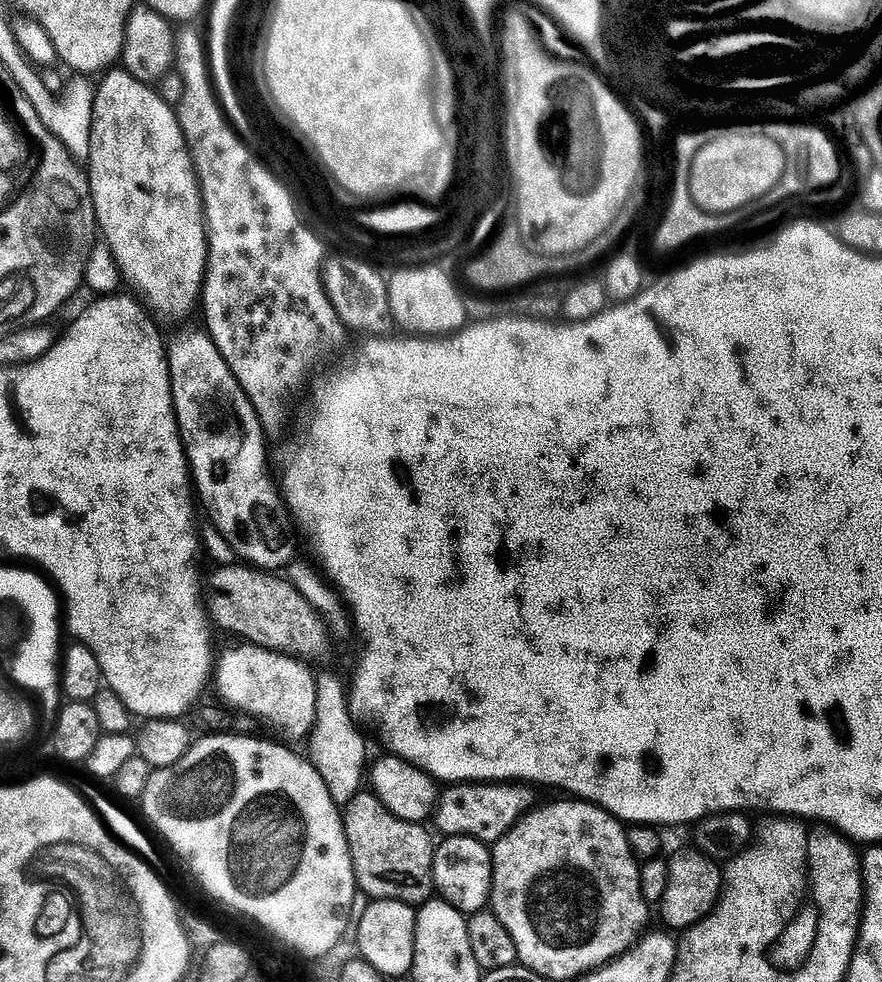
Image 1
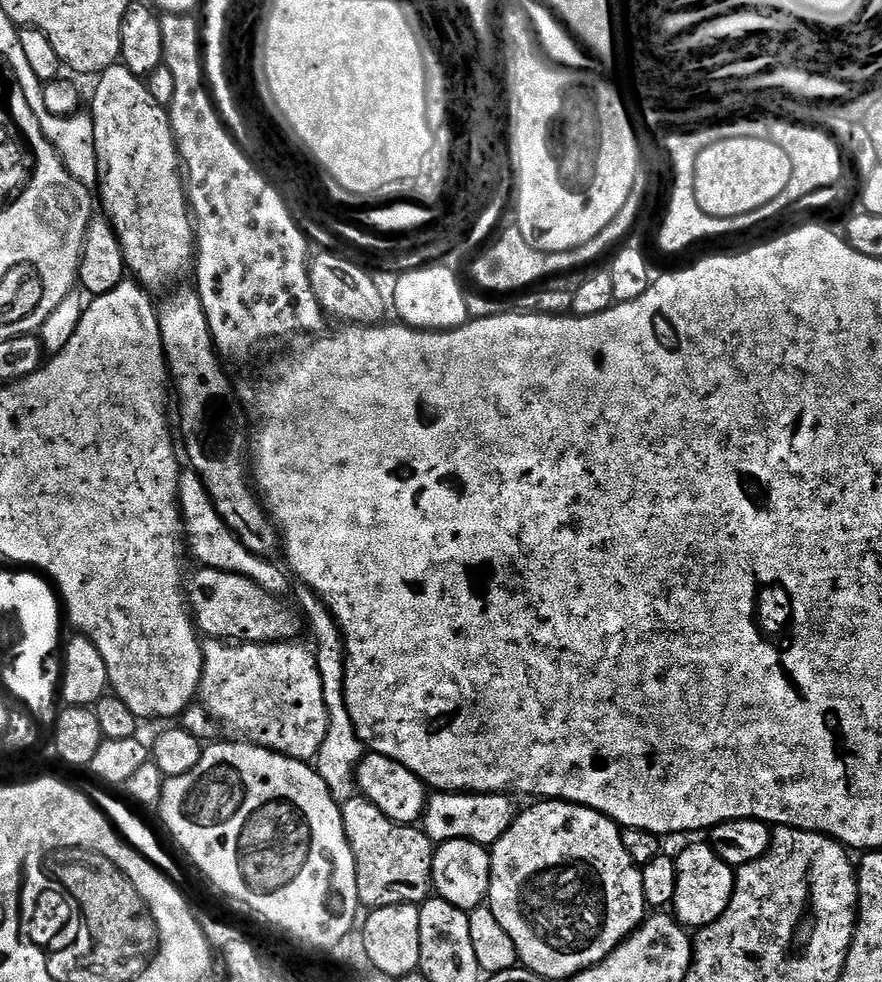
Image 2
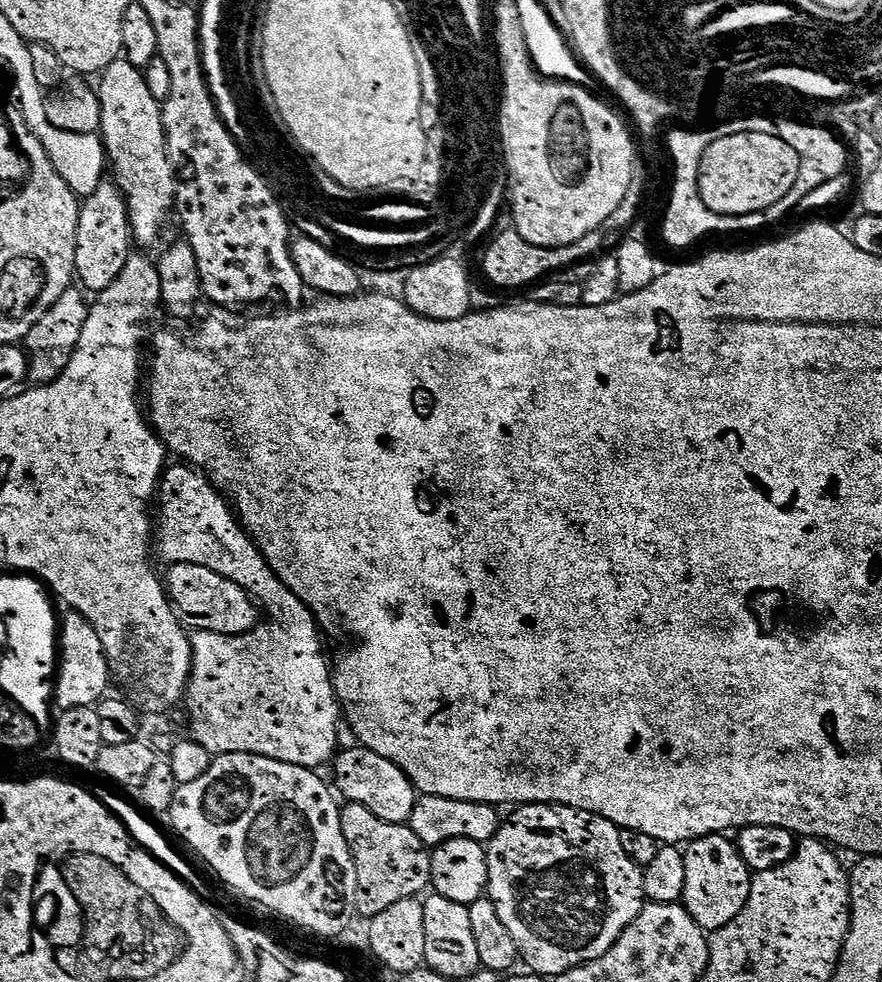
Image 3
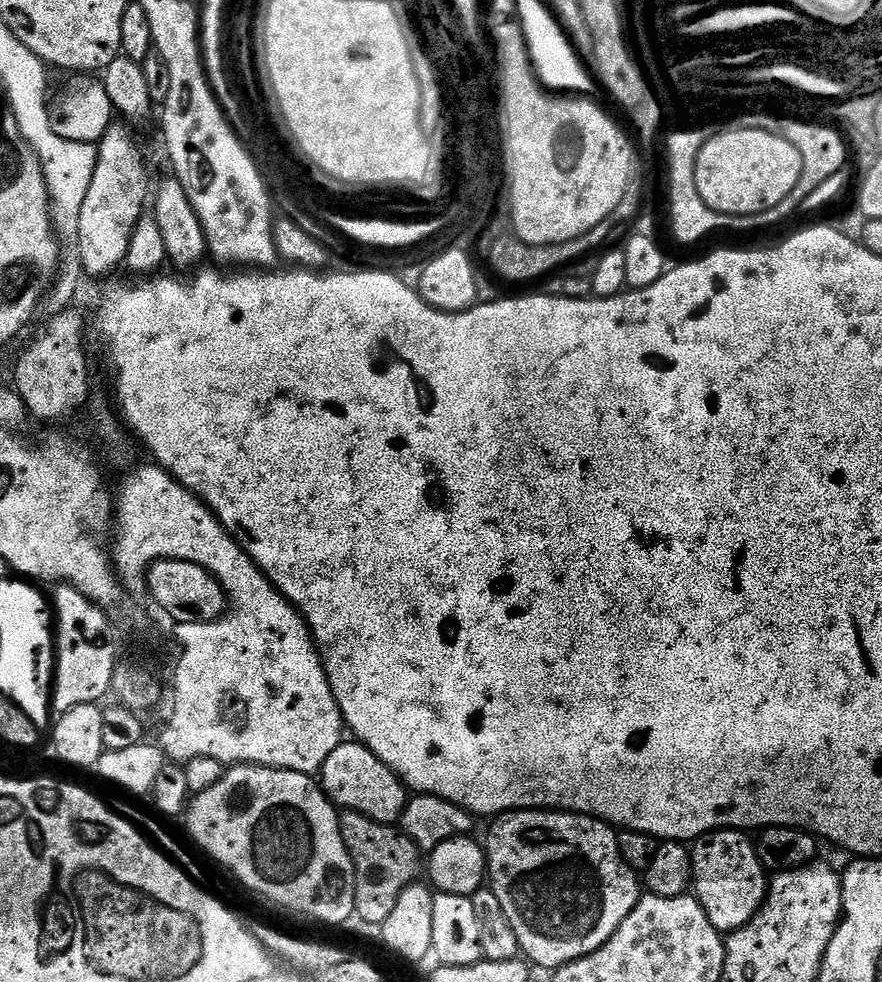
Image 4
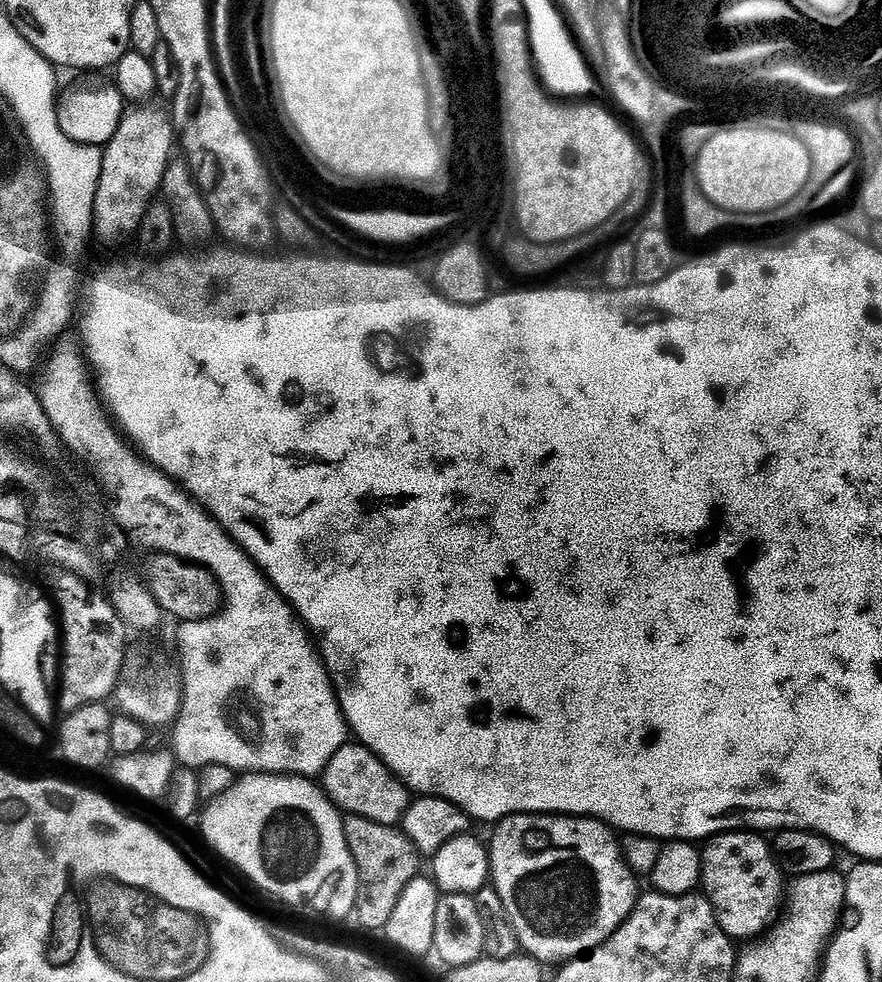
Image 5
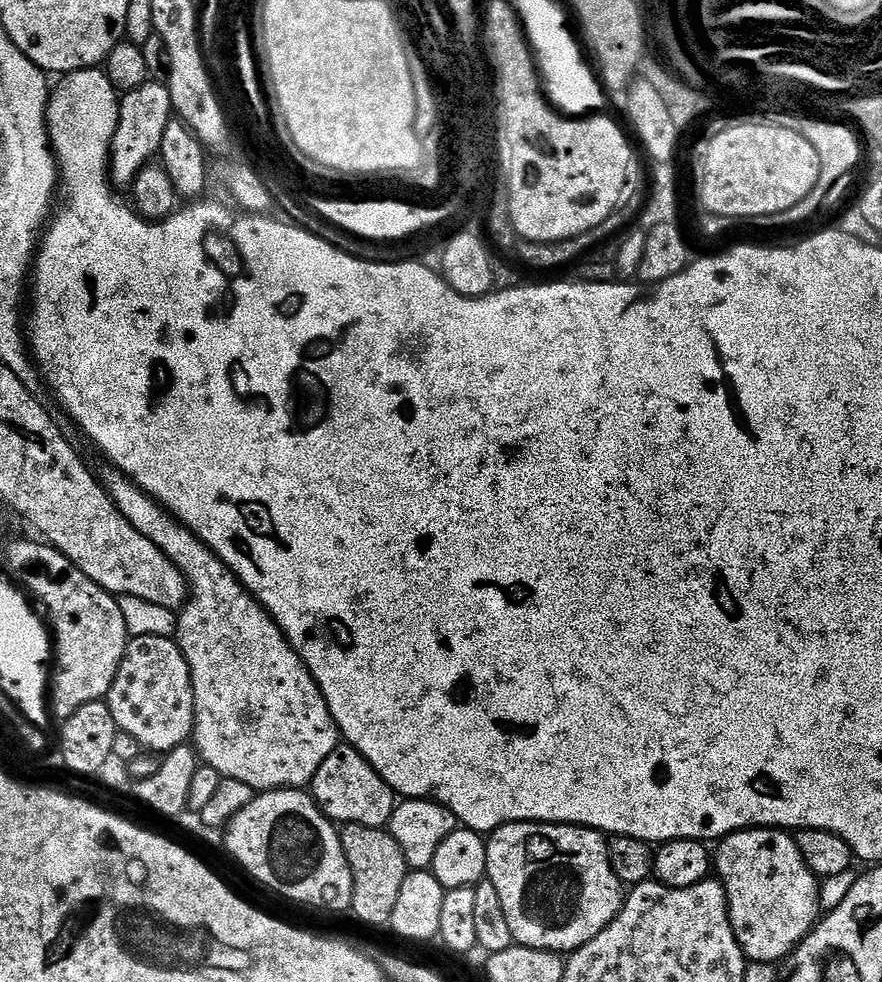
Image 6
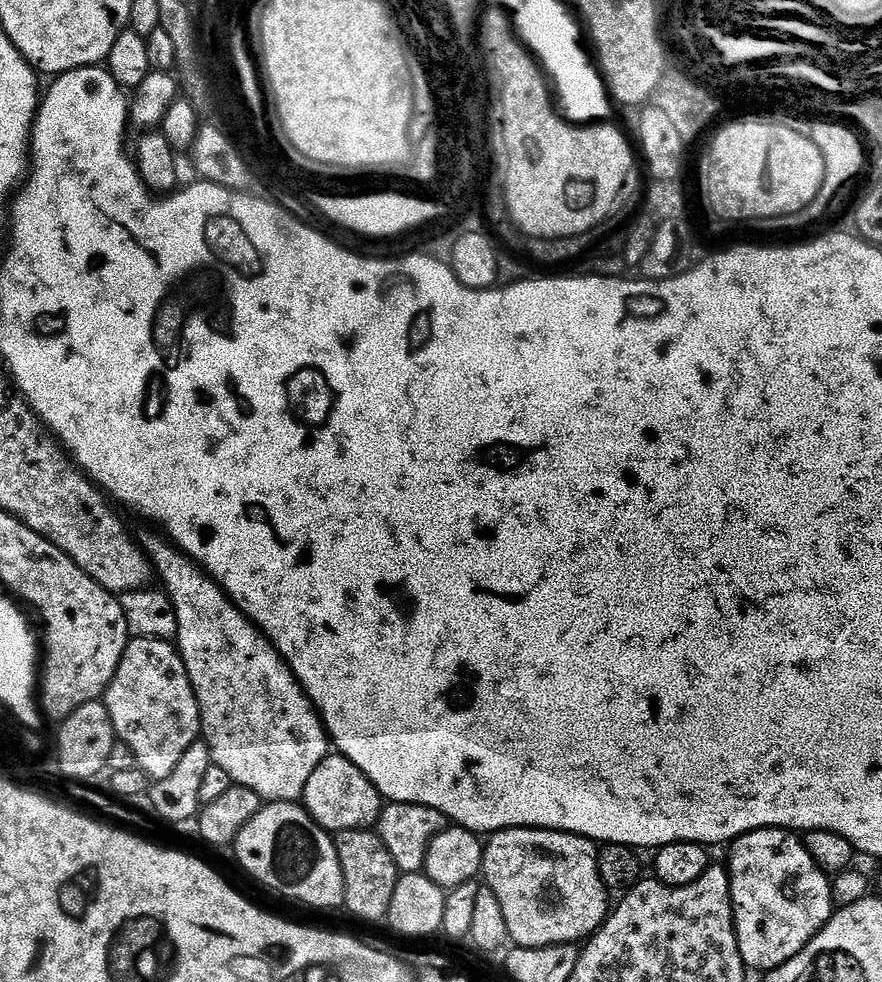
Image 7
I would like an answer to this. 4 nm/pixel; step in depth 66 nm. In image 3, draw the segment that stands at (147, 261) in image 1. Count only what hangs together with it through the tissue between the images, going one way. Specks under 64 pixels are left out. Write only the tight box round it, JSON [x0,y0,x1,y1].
[99,60,178,245]

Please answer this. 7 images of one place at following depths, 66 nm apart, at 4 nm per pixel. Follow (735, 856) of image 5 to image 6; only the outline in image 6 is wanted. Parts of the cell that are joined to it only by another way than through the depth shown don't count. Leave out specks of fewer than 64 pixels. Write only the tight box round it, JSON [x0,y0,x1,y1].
[714,828,821,965]

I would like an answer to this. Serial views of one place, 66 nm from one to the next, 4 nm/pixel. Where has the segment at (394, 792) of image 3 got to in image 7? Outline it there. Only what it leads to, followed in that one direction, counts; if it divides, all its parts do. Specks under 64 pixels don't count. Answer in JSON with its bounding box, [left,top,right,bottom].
[302,754,382,834]

